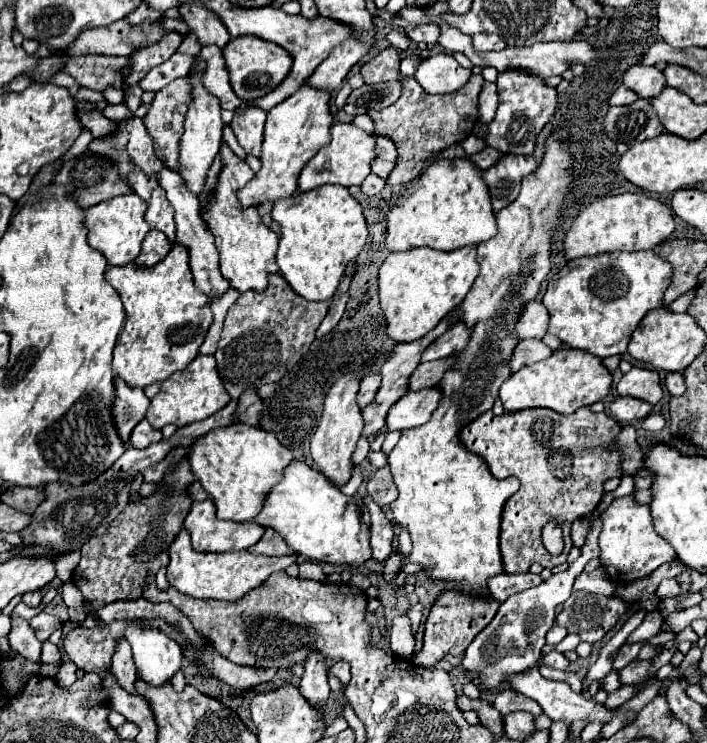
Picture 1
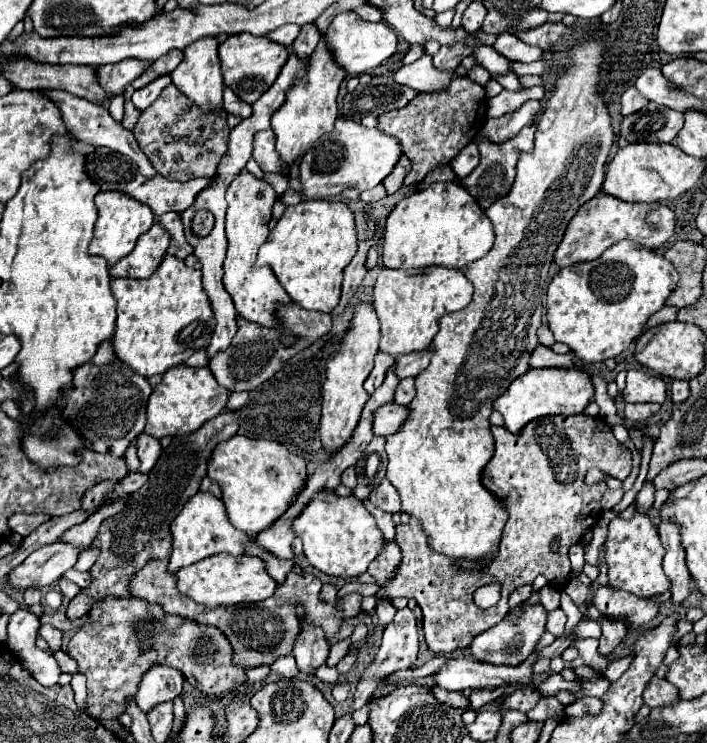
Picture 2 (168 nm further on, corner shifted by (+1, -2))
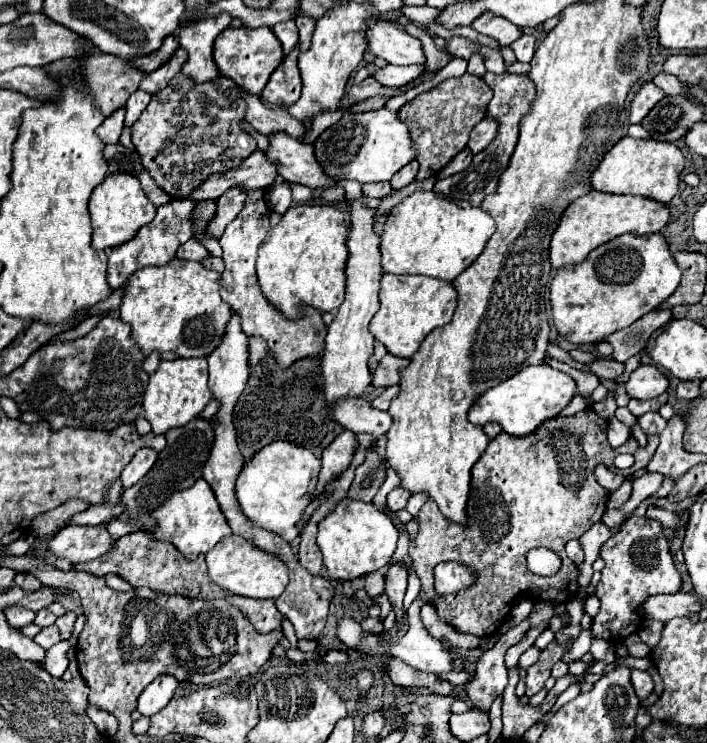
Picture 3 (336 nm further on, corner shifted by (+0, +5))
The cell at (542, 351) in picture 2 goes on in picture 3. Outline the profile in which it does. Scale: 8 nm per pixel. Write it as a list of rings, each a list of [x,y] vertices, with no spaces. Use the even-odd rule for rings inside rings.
[[[597,358],[593,362],[587,364],[589,370],[599,376],[599,378],[617,378],[623,374],[623,364],[621,362],[615,362],[615,360],[609,360],[609,358]]]

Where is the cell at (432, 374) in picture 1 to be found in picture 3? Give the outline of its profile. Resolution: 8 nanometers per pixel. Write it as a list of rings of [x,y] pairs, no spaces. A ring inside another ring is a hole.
[[[389,386],[389,388],[385,388],[379,396],[375,396],[371,404],[373,404],[375,408],[379,408],[379,410],[387,410],[389,404],[391,404],[391,400],[393,400],[397,394],[399,394],[399,386]]]

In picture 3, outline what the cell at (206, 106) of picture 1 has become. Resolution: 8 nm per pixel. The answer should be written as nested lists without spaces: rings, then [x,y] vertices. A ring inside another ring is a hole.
[[[219,14],[217,18],[183,24],[179,32],[179,44],[187,50],[189,58],[187,64],[183,64],[181,74],[191,76],[191,80],[197,80],[201,84],[219,78],[219,68],[213,60],[213,42],[229,26],[229,22],[229,14]]]

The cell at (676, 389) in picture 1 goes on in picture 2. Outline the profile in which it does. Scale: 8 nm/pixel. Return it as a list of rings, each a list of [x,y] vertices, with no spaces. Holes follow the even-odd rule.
[[[672,381],[672,401],[674,401],[674,403],[686,401],[688,395],[690,395],[688,381]]]

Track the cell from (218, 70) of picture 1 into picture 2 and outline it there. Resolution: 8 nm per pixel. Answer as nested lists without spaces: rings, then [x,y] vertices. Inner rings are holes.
[[[224,87],[224,109],[236,117],[242,117],[242,119],[252,115],[252,105],[238,99],[238,95],[234,95],[234,91],[230,91],[228,87]]]

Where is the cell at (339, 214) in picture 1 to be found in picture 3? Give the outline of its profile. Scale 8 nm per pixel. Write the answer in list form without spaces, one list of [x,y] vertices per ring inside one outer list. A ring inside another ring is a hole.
[[[321,204],[291,206],[259,246],[257,278],[265,298],[289,318],[293,318],[293,310],[299,302],[321,312],[337,310],[345,298],[347,236],[349,226],[341,210]]]

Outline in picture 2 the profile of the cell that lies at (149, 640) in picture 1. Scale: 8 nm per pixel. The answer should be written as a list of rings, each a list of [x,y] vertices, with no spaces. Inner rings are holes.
[[[152,667],[138,687],[136,705],[142,713],[152,711],[158,703],[172,701],[182,693],[182,675],[172,667]]]

